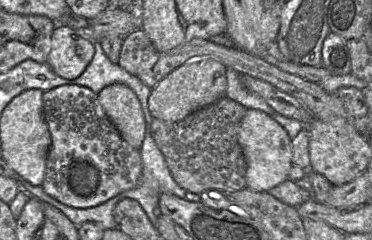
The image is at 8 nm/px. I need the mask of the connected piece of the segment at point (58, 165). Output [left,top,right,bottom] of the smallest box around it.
[41,85,142,208]

